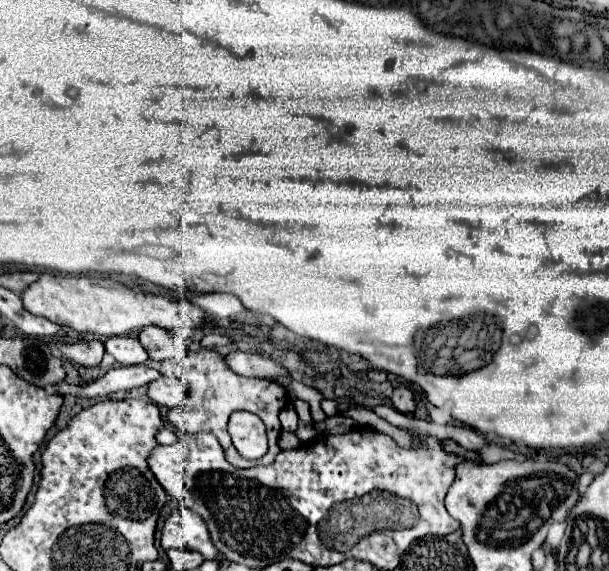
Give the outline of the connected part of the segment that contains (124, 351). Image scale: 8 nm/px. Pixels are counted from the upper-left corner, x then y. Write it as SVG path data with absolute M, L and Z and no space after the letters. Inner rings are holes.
M111 336L111 338L107 338L105 348L123 366L143 364L149 358L145 348L141 346L141 342L133 336Z

